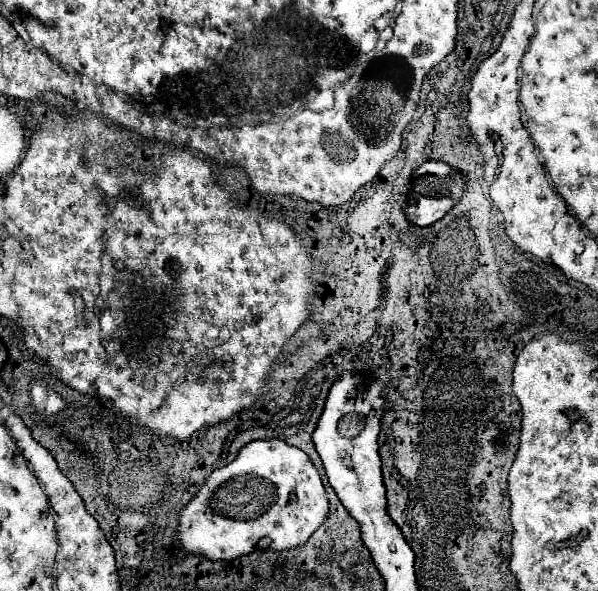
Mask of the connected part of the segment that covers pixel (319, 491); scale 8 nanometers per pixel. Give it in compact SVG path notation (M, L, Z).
M275 438L253 440L241 448L239 456L231 464L215 470L207 478L199 494L181 512L177 536L187 552L203 554L211 560L235 560L239 556L249 554L261 538L271 540L271 550L289 550L303 546L309 536L325 522L327 512L329 500L325 496L321 476L303 450Z

